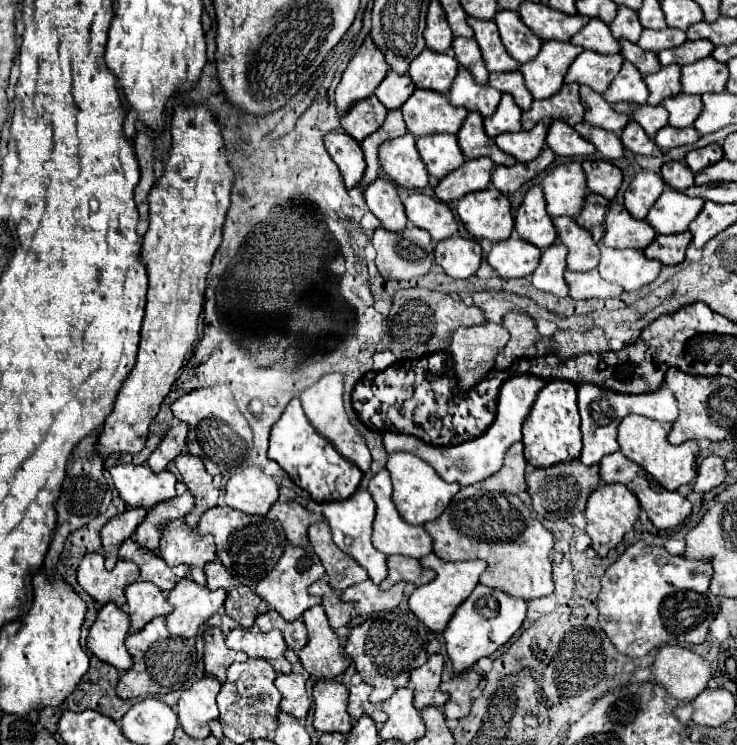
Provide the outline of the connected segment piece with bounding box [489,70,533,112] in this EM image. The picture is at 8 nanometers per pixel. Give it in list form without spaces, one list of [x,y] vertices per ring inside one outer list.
[[[517,70],[517,72],[493,72],[489,76],[489,84],[493,88],[497,88],[499,92],[507,92],[515,98],[517,106],[527,112],[527,108],[531,108],[533,104],[533,96],[531,92],[527,90],[525,82],[523,82],[523,74]]]

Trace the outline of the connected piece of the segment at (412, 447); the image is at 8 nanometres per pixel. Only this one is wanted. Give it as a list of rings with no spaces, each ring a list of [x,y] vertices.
[[[529,374],[513,376],[513,378],[505,380],[501,390],[499,390],[495,420],[487,428],[487,432],[481,434],[475,440],[467,440],[467,442],[457,444],[457,446],[431,446],[431,444],[425,444],[419,438],[409,436],[409,434],[385,432],[383,434],[383,446],[389,454],[397,452],[397,450],[407,450],[411,454],[417,454],[427,464],[431,464],[445,482],[459,482],[461,486],[481,484],[485,478],[489,478],[489,476],[493,476],[495,472],[501,470],[503,458],[505,458],[505,452],[509,450],[509,446],[523,440],[523,434],[521,434],[523,420],[529,416],[531,406],[535,404],[535,398],[537,398],[537,394],[543,386],[545,386],[545,380],[541,380],[537,376],[529,376]]]

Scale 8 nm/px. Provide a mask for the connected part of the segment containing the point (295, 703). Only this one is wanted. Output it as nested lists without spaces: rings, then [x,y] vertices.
[[[291,648],[285,650],[285,658],[293,664],[293,670],[291,674],[279,674],[275,678],[275,686],[283,694],[281,710],[295,718],[305,718],[311,708],[311,698],[305,686],[307,674],[305,674],[305,668],[301,666],[301,660],[297,658],[297,654]]]

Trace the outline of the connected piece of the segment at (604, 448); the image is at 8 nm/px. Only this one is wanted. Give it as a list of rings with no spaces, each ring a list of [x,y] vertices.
[[[581,384],[579,390],[579,414],[581,414],[581,432],[583,432],[583,452],[581,452],[581,462],[585,466],[595,466],[599,460],[607,454],[613,454],[619,450],[617,444],[617,426],[621,420],[629,414],[641,414],[659,422],[675,422],[679,416],[677,402],[671,396],[671,390],[665,388],[665,384],[651,392],[651,394],[615,394],[601,390],[595,384]]]

